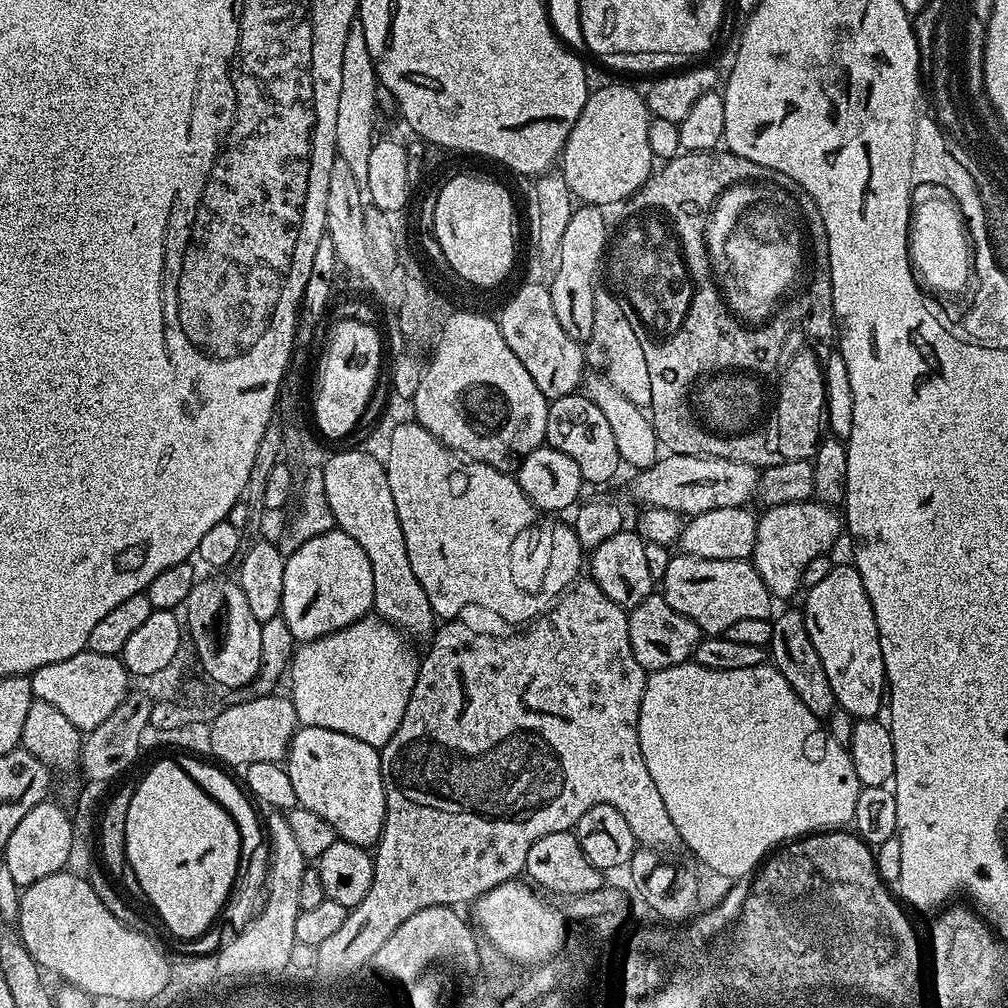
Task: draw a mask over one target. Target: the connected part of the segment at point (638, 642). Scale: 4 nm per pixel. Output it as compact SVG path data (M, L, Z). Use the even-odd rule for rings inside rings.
M663 594L647 596L638 606L634 606L628 612L628 633L630 634L630 650L634 650L634 658L638 658L638 666L642 666L645 673L651 674L658 670L666 670L670 666L687 664L693 659L696 647L700 645L702 633L700 628L686 614L678 614L670 602L666 602Z

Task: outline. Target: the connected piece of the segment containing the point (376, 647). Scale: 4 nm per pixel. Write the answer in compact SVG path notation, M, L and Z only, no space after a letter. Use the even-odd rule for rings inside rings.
M369 614L364 619L346 626L342 630L332 632L317 640L301 643L296 653L296 641L286 626L284 617L275 616L263 621L261 657L259 674L250 688L255 696L273 695L277 684L283 676L292 658L292 692L290 699L296 711L297 721L305 728L321 728L322 730L338 730L338 734L350 734L350 738L358 738L358 742L366 742L366 746L377 750L383 748L390 738L394 738L394 730L402 722L402 714L406 714L406 702L410 702L410 694L414 690L416 672L420 669L418 652L407 644L405 633L394 624L383 618Z

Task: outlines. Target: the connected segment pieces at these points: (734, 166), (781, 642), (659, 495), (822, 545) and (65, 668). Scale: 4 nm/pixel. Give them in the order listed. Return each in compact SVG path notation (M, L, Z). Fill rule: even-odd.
M727 150L684 152L659 165L658 171L641 186L638 200L648 208L660 207L665 212L663 215L670 221L670 227L680 241L680 253L691 277L705 280L713 277L711 254L705 243L706 214L711 213L716 200L728 188L745 182L760 182L765 176L766 169L762 166Z
M799 607L779 612L775 613L772 620L772 637L766 645L770 663L779 670L782 678L786 678L786 682L790 682L790 690L794 690L798 698L802 698L802 706L806 706L806 710L818 717L827 718L838 705L834 690L830 690L830 678L826 678L826 666L822 666L822 658L818 658L818 650L814 650L810 634L806 634L804 613Z
M664 454L634 476L632 496L637 505L674 510L685 518L691 518L706 510L745 507L748 499L757 495L761 473L752 464L726 458Z
M815 499L764 508L756 521L756 545L750 559L773 597L792 596L801 591L802 570L806 570L814 558L831 553L840 532L842 536L841 513Z
M87 650L74 654L69 660L55 660L53 664L37 668L35 672L31 673L31 678L33 697L42 702L50 702L50 706L55 706L65 718L70 718L70 722L74 722L74 726L84 734L90 733L96 726L101 725L106 718L109 718L110 714L122 705L123 700L130 693L130 687L128 687L130 673L124 667L124 662L120 657L107 656Z

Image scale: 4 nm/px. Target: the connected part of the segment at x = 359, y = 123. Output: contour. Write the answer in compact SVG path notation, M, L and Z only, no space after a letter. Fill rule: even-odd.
M357 22L350 26L350 34L346 34L346 50L342 53L342 91L338 93L338 122L334 126L334 134L337 157L349 164L350 171L361 186L367 182L369 157L374 143L376 88L378 92L374 62L370 58L370 49L366 47L366 34Z

